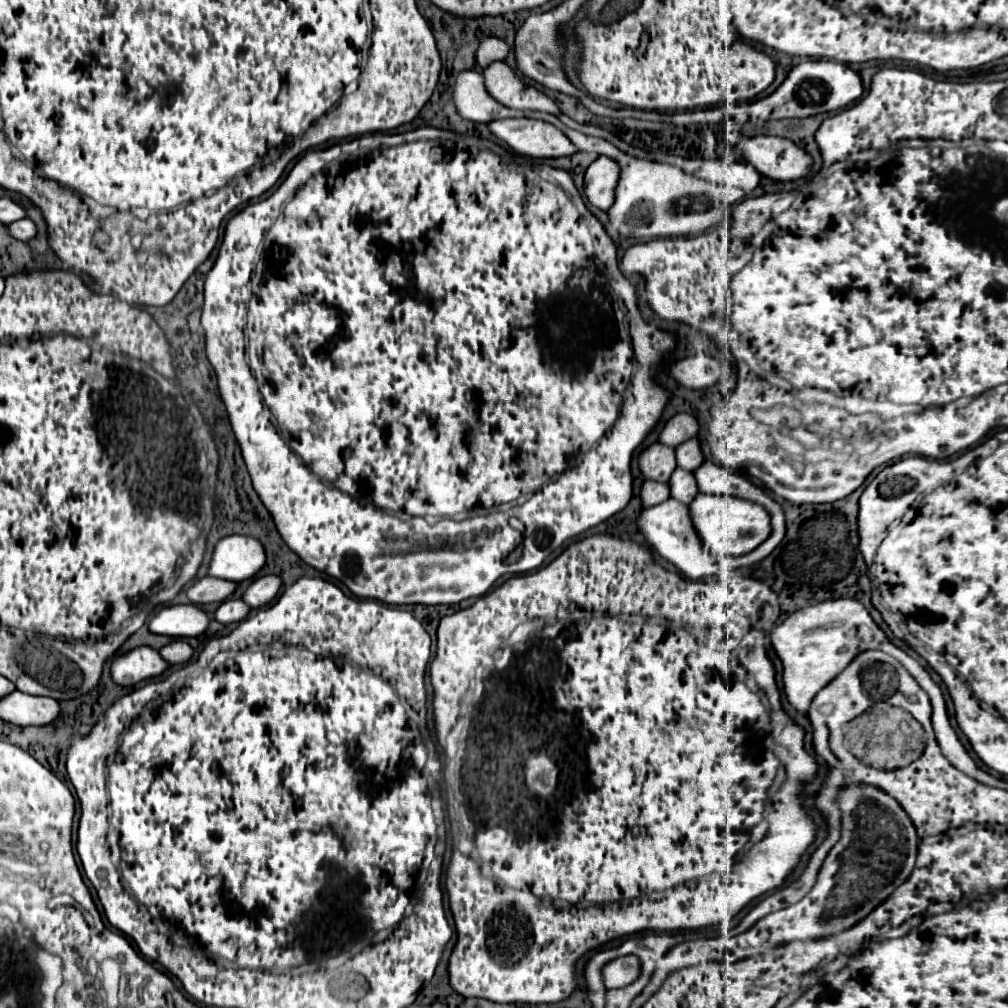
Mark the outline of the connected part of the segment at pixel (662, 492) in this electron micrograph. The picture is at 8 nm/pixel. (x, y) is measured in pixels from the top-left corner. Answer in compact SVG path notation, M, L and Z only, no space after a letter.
M645 481L641 485L641 503L643 507L653 507L659 505L661 501L669 499L669 487L665 483L655 483L655 481Z

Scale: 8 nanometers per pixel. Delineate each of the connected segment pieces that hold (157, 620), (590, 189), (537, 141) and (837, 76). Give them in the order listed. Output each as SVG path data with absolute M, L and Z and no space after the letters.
M169 605L153 615L149 631L169 637L195 637L207 629L209 617L195 605Z
M609 157L595 159L585 171L585 195L597 209L609 209L615 197L619 167Z
M497 119L487 123L489 131L505 141L515 153L549 159L573 155L575 145L551 123L535 121L535 119Z
M803 61L789 71L787 79L777 87L775 93L759 101L745 103L745 111L749 115L747 121L809 117L809 115L819 115L827 111L837 111L853 103L855 99L859 99L861 93L863 93L863 85L859 75L847 65L835 63L835 61Z

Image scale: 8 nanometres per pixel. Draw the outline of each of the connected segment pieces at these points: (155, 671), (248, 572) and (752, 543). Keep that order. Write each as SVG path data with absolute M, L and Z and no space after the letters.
M137 647L129 653L119 655L111 663L111 679L117 685L131 687L139 681L161 675L169 665L161 659L161 655L151 647Z
M229 535L215 543L207 573L225 581L251 579L265 563L263 545L247 535Z
M699 493L689 505L693 527L709 553L719 555L745 555L759 547L771 533L767 511L751 501L729 497L729 495L703 495Z

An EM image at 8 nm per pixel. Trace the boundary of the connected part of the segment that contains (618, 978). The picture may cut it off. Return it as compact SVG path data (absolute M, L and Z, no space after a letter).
M625 955L609 961L601 969L601 977L607 989L619 989L633 983L639 977L639 959L635 955Z

